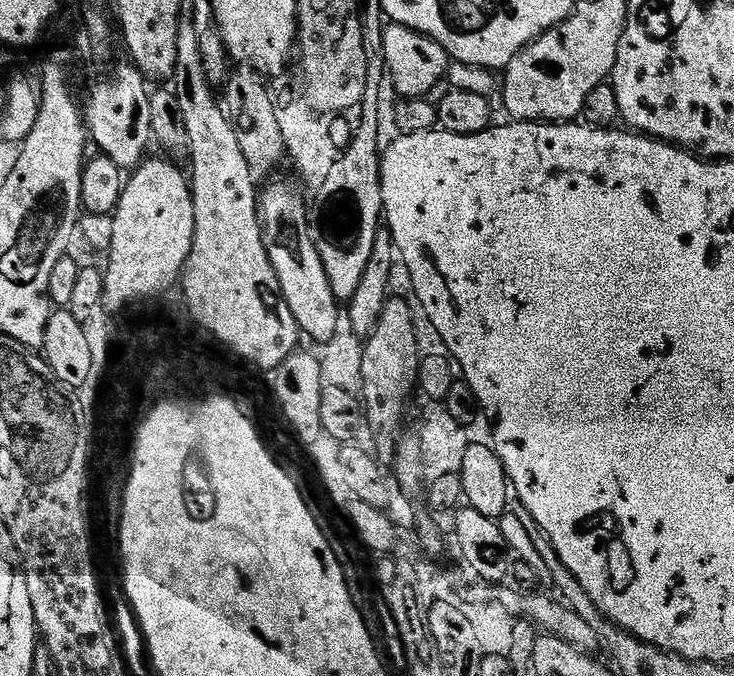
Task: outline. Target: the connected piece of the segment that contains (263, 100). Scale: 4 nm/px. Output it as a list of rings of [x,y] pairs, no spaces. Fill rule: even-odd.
[[[240,66],[229,75],[223,85],[222,104],[232,121],[232,129],[238,134],[238,146],[242,146],[242,154],[246,154],[246,162],[253,176],[268,176],[280,163],[286,160],[286,151],[282,138],[281,127],[274,114],[273,93],[264,85],[259,71],[251,66]]]

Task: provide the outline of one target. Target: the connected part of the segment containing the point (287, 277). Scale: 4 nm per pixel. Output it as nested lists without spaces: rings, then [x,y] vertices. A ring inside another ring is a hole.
[[[278,180],[265,192],[263,189],[258,200],[261,228],[267,256],[274,266],[291,314],[298,322],[301,333],[321,346],[334,337],[342,312],[338,309],[339,301],[333,293],[319,252],[309,234],[308,204],[307,201],[304,202],[301,185],[298,182],[297,184],[292,180]]]

